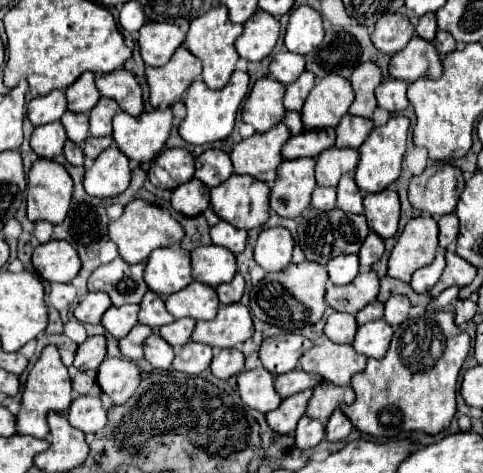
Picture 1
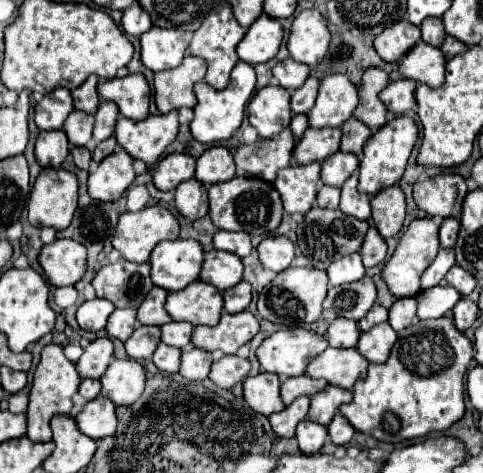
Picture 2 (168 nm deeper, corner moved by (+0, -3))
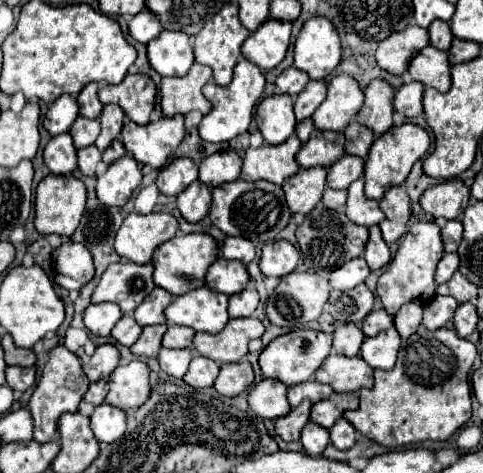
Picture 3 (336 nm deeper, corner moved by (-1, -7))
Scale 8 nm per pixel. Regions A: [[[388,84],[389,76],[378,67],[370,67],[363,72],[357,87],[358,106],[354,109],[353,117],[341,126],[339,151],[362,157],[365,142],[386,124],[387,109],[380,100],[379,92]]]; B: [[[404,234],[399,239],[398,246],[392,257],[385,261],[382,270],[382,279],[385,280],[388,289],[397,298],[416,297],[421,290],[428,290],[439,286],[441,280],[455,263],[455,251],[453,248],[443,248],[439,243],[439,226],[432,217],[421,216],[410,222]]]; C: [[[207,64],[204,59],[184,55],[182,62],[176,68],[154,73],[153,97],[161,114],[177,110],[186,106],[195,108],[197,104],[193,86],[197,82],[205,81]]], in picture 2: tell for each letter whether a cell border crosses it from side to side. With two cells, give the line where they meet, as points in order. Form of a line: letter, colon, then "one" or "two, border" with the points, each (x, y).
A: two, border (352, 117), (363, 121), (373, 132)
B: two, border (441, 247), (419, 277), (421, 289)
C: one

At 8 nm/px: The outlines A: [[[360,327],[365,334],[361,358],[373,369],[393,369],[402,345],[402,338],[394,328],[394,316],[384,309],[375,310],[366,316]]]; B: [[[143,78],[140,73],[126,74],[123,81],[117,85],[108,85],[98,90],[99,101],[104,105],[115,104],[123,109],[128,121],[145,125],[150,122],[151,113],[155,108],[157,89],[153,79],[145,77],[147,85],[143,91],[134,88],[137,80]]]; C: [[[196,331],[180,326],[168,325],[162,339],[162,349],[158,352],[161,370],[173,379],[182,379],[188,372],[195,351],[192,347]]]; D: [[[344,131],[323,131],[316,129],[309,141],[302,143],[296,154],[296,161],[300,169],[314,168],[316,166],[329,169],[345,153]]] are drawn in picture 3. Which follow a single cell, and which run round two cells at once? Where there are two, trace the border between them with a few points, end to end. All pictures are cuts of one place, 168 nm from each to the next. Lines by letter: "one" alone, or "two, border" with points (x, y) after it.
A: two, border (393, 327), (391, 326), (375, 335), (365, 337)
B: one
C: two, border (191, 347), (176, 348), (162, 348)
D: one

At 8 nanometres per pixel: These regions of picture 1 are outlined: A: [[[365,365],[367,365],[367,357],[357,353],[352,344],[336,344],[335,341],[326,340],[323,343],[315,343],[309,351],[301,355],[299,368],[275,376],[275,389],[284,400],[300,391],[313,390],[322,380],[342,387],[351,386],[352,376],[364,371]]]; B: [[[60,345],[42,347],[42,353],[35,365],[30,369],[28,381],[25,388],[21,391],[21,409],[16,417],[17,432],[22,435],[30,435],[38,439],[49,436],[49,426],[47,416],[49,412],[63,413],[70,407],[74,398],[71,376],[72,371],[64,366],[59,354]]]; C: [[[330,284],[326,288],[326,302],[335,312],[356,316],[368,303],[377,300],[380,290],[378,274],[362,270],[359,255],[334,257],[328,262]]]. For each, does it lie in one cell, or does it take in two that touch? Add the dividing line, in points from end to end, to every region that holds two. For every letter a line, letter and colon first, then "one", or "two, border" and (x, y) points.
A: two, border (299, 368), (318, 374), (323, 379)
B: one
C: two, border (363, 270), (346, 284), (330, 283)

